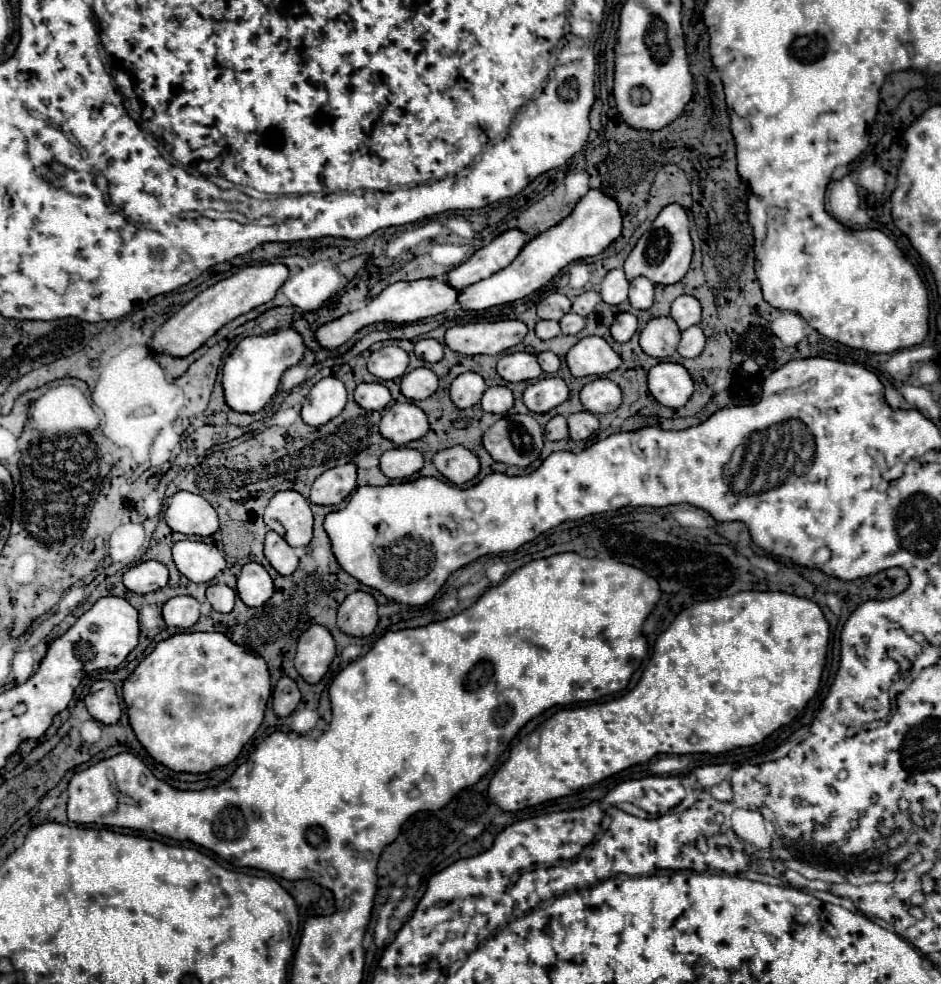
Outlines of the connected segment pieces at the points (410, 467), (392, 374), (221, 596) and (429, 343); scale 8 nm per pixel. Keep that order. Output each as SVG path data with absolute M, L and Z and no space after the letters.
M397 447L381 455L381 471L389 479L405 479L423 467L423 455L417 449Z
M385 345L379 351L371 353L369 361L367 361L367 369L369 373L373 373L379 379L395 379L395 377L403 377L409 365L409 355L407 351L403 351L397 345Z
M211 585L207 587L207 601L213 605L215 611L221 611L221 613L231 613L233 609L233 601L235 601L235 591L227 585Z
M421 339L415 345L415 355L427 363L437 363L443 359L443 345L435 339Z

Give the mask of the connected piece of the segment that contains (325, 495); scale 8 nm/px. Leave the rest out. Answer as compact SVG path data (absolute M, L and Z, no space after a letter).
M339 465L321 473L311 487L311 503L315 505L335 505L341 503L357 487L357 467Z

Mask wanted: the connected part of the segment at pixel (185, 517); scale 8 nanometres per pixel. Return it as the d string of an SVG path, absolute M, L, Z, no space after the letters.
M175 493L165 509L167 525L189 537L209 537L219 529L219 519L211 503L195 493Z

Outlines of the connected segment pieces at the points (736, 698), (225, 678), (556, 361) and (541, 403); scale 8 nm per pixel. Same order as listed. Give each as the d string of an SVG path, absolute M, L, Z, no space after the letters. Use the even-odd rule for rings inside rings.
M741 591L735 593L731 597L719 597L719 599L709 599L709 601L701 601L695 603L687 609L683 609L675 621L669 625L669 629L665 633L659 635L659 639L655 641L653 647L653 655L649 659L649 665L645 667L641 681L637 683L635 689L631 689L629 693L603 701L603 703L593 703L593 705L585 705L585 707L575 707L575 709L561 709L553 716L549 717L539 729L537 733L531 733L529 737L521 739L513 749L509 759L497 769L497 773L493 775L491 783L489 783L489 799L495 801L503 811L519 811L525 807L533 807L551 799L559 799L565 795L571 795L579 789L591 787L627 767L633 767L637 763L645 763L651 757L659 755L659 753L667 753L667 755L687 755L687 753L723 753L723 751L731 751L737 747L749 747L755 743L761 743L765 737L769 737L775 729L783 727L790 723L797 715L802 713L807 705L807 701L815 695L819 681L821 681L821 673L823 673L823 665L825 665L825 655L827 655L827 643L829 643L829 623L823 617L823 611L819 609L817 603L797 597L797 595L789 595L789 593L781 593L781 591Z
M177 633L177 635L171 635L169 639L165 639L165 641L161 641L161 643L157 643L157 647L137 665L137 669L129 675L129 681L125 679L123 681L123 699L125 699L125 705L127 705L127 713L129 713L129 721L131 721L131 727L133 727L133 731L135 731L135 735L137 735L137 739L139 739L139 743L147 749L147 753L155 759L155 761L159 761L159 763L163 763L165 767L169 767L169 769L173 769L173 771L185 771L185 773L207 773L207 771L211 771L211 769L215 769L215 767L223 767L223 765L229 765L239 753L241 753L241 749L243 749L243 745L253 737L253 733L259 729L259 725L263 723L263 713L265 713L265 705L267 705L267 701L269 701L269 697L271 697L271 681L269 681L269 669L267 669L267 663L263 661L263 657L259 657L257 653L247 653L247 649L243 649L241 645L235 645L227 635L223 635L223 633ZM187 691L195 691L195 693L191 693L189 697L191 697L191 701L193 701L193 705L201 705L201 697L203 697L203 705L201 707L197 707L197 709L193 709L193 705L191 705L191 701L187 699Z
M545 351L545 353L539 353L537 355L537 361L539 361L539 365L541 365L541 369L545 371L545 373L555 373L557 369L559 369L559 365L561 365L561 359L555 355L555 353L551 353L551 351Z
M545 377L531 383L523 393L523 403L533 413L547 413L569 397L567 383L561 377Z

